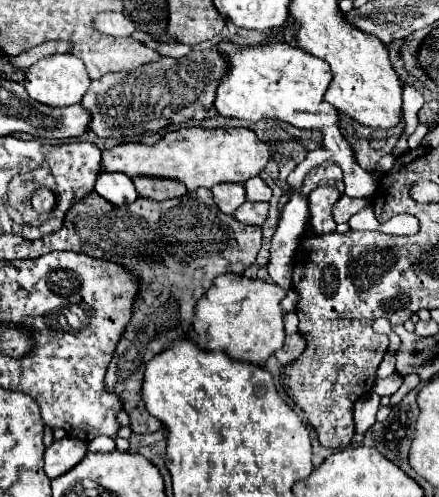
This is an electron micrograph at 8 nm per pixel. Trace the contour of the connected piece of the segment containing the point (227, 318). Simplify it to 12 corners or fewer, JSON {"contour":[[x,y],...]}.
{"contour":[[218,275],[196,345],[264,367],[284,343],[282,287]]}

